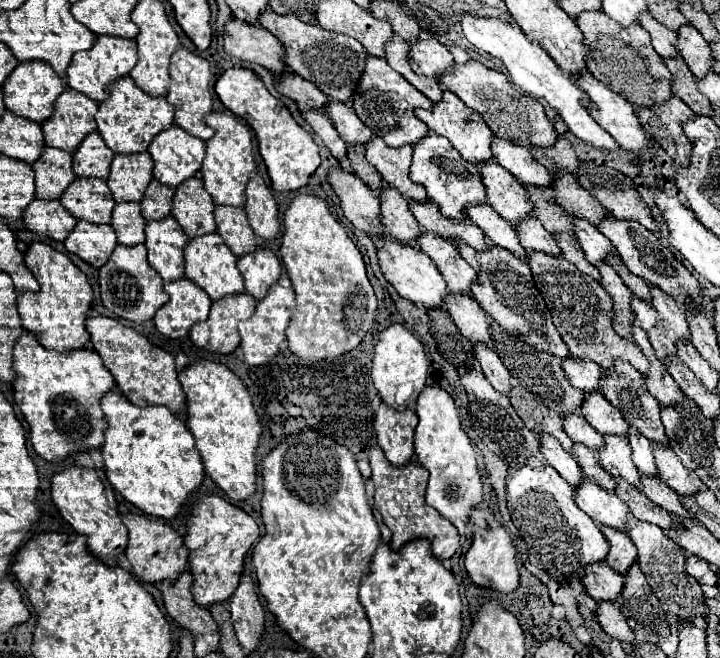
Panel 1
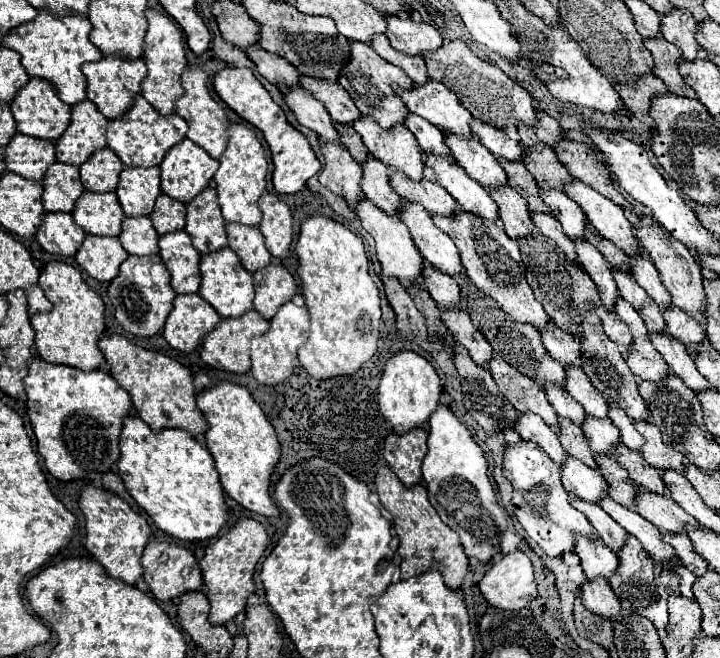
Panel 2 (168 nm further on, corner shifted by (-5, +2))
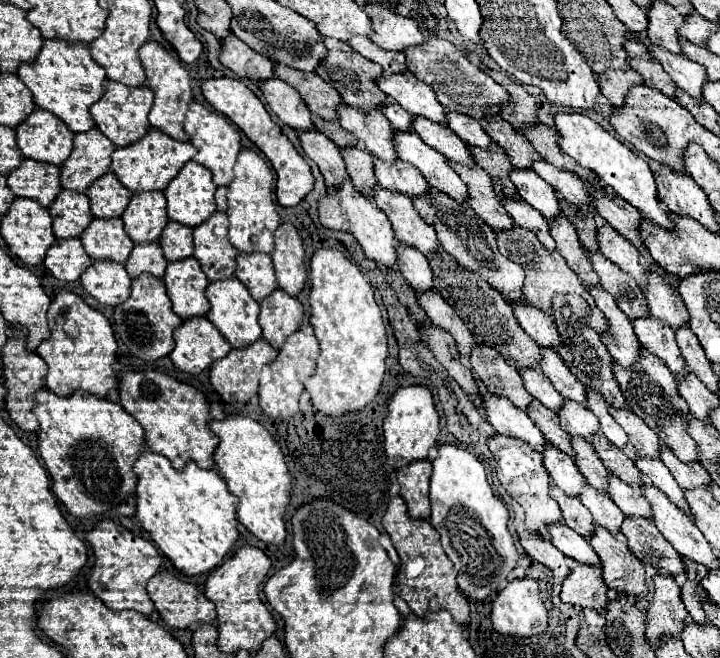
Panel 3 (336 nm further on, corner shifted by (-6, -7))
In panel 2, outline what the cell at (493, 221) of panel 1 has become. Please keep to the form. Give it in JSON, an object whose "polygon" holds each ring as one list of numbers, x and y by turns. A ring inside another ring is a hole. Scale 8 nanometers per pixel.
{"polygon":[[425,154,423,158,425,166,435,170,437,182,447,188,447,192,457,200,457,204,465,212,499,224,499,208,495,200,485,192,483,186,469,178,461,166,451,164,447,158,431,158,431,154]]}

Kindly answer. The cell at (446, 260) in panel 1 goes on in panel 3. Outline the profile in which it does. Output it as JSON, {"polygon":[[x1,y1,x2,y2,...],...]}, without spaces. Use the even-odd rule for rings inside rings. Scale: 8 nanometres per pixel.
{"polygon":[[376,185,372,189,372,199,390,219,390,223,394,227,394,235,400,243,416,247,426,257,432,255,432,251,436,251,436,247,438,247,436,231,420,219,420,215,412,207,410,197]]}

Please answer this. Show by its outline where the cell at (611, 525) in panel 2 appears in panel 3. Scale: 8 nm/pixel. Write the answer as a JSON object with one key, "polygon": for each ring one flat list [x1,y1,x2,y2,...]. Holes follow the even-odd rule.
{"polygon":[[552,485,552,491,550,491,552,499,558,503,560,511,562,511,562,517,564,517,564,523,574,529,576,533,580,533,582,537,588,537,592,531,594,531,594,521,592,521,592,515,588,513,588,509,580,503,578,497,572,497,572,495,566,495,564,491,560,491,560,487]]}

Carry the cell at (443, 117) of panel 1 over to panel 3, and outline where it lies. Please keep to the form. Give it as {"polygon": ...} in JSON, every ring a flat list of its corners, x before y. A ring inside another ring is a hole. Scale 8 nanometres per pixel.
{"polygon":[[382,73,380,77,376,77,376,85,380,87,380,91,396,99,408,113,422,115,436,123,446,125,446,111,440,103,436,103,432,87,426,87,412,73,400,73,400,75]]}

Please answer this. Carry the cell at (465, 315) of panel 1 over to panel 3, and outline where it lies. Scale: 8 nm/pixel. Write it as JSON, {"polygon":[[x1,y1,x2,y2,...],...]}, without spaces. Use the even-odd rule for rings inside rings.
{"polygon":[[404,243,396,245,396,257,398,257,398,269,404,275,404,279,412,285,414,291,430,291,432,285,432,269,428,265,428,259,416,251,414,247,408,247]]}

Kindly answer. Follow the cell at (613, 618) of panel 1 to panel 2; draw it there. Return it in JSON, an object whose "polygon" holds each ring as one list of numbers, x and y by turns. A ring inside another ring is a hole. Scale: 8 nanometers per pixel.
{"polygon":[[599,578,599,580,583,584,581,596,583,596,585,608,591,610,593,614,603,616,603,618,611,618,611,620,619,618,621,604,619,604,619,598,613,594,607,580]]}

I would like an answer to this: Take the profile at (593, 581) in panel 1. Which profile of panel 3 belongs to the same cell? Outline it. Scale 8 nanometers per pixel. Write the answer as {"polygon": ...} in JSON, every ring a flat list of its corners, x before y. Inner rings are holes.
{"polygon":[[564,523,548,527,548,533,550,533,552,545,558,547,558,551,562,551,564,555,572,557,574,561,586,563,586,565,600,565,600,559,592,551,590,543,586,543,586,539,582,535,578,535,570,527,566,527]]}

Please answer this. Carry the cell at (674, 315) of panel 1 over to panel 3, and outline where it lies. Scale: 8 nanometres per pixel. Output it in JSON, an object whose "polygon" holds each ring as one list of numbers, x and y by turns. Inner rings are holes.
{"polygon":[[608,223,598,227,598,247,600,251,618,267,622,267,628,275,632,275,640,285,644,285,646,281,646,269,640,263,640,251,638,247,624,239,624,235,620,235,616,229,612,229]]}

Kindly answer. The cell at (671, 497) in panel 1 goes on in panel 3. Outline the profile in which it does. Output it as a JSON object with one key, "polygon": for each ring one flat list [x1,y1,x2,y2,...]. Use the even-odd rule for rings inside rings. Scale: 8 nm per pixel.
{"polygon":[[596,433,592,435,590,439,590,445,594,447,596,455,600,455,602,463,606,465,606,469,620,477,624,483,628,485,644,485,644,479,642,479,642,473,638,471,638,467,634,467,632,459,622,451,618,449,616,445,612,445,602,433]]}

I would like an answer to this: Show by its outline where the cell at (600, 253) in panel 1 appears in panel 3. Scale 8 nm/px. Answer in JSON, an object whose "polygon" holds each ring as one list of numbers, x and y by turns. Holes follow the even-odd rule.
{"polygon":[[512,169,510,179,516,191,520,193,520,197,528,205,538,209,548,221,560,215,560,205,556,201,554,189,542,177,538,177,532,169]]}

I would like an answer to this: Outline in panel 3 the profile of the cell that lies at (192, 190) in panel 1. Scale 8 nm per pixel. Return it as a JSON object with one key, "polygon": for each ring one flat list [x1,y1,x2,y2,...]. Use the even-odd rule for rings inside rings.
{"polygon":[[214,213,208,223,194,229,194,257,210,281,234,277,236,249,228,241,228,227,226,213]]}

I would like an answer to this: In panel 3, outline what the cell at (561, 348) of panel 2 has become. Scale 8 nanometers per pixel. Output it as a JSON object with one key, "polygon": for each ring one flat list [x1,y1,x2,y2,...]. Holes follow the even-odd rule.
{"polygon":[[522,299,522,303,512,301,512,311,514,311,514,319,518,321,518,325,540,345,540,347,558,347,560,345,560,335,556,331,554,319,550,315,546,315,544,311,532,307,526,299]]}

